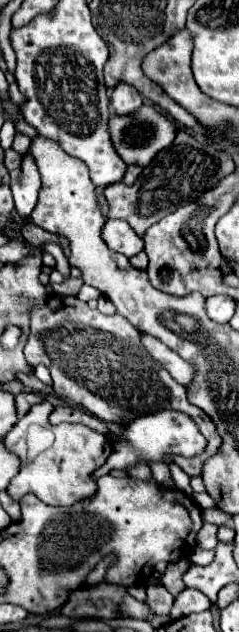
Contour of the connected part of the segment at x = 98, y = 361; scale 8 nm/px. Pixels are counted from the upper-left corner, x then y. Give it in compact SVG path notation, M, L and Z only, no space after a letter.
M53 294L45 304L31 308L31 330L23 352L27 364L33 368L43 364L51 372L53 390L57 394L91 412L99 420L125 426L139 416L159 410L177 410L191 416L191 420L199 424L199 432L207 436L207 448L193 458L175 456L173 462L177 462L189 476L197 476L201 474L203 462L219 450L221 438L217 436L215 424L201 408L187 402L185 386L175 382L147 352L135 352L135 344L141 344L139 330L123 316L105 316L75 296Z

